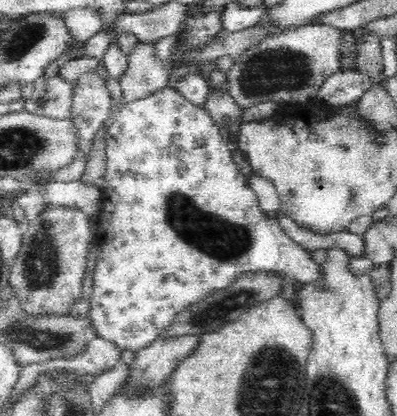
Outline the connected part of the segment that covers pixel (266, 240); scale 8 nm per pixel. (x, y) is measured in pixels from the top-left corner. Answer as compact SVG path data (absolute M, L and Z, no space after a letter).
M165 87L157 90L155 94L140 100L125 103L115 115L113 124L106 132L106 172L104 174L104 192L102 196L102 208L97 214L97 228L95 230L95 243L98 245L96 263L93 274L91 296L89 296L89 321L95 331L96 337L118 346L124 352L131 350L143 350L145 346L157 341L173 324L176 317L186 309L199 303L201 299L229 288L237 278L241 278L245 272L257 272L264 274L283 275L294 282L302 284L321 284L323 282L323 269L321 264L311 259L310 251L299 246L292 238L285 234L275 219L269 219L265 211L258 203L257 195L247 184L247 177L243 175L233 161L232 151L221 136L219 125L213 117L199 108L173 87Z

